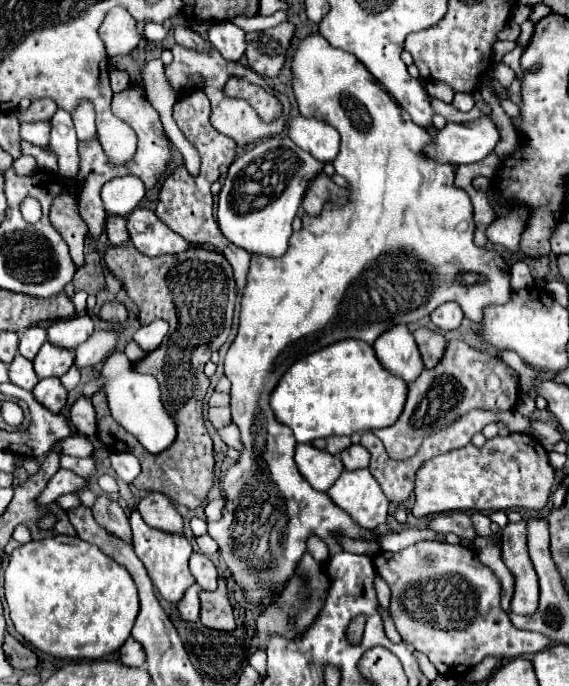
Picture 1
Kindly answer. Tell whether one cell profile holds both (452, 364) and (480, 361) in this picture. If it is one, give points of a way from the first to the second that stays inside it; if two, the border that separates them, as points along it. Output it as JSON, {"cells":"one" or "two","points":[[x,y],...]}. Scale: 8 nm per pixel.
{"cells":"one","points":[[466,370]]}

